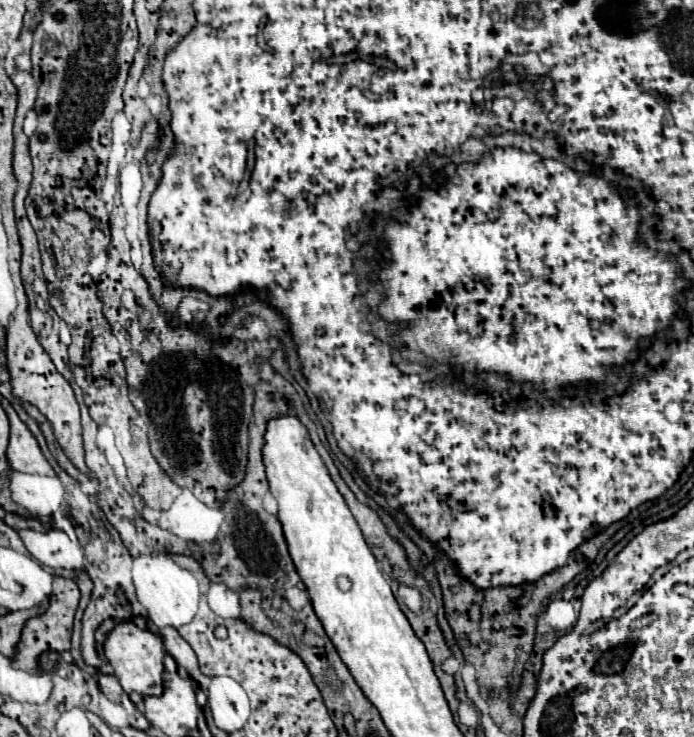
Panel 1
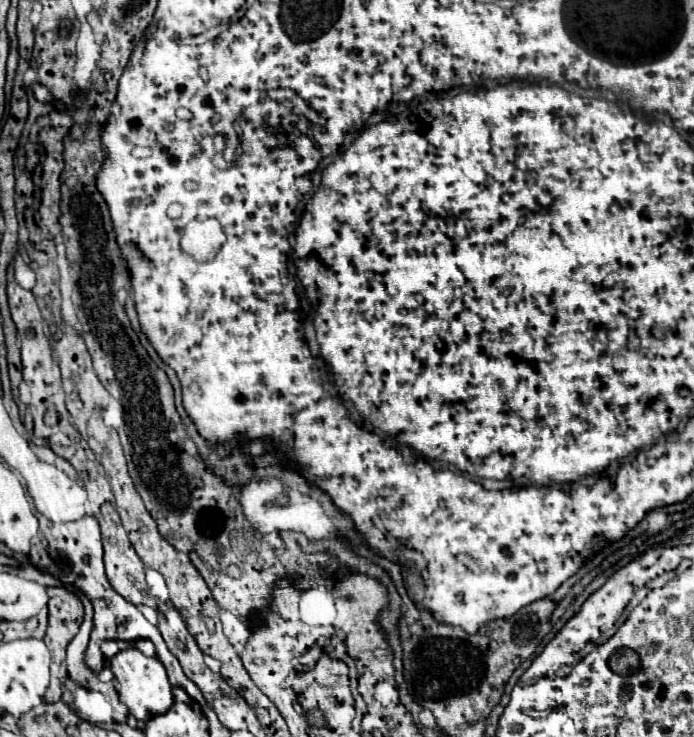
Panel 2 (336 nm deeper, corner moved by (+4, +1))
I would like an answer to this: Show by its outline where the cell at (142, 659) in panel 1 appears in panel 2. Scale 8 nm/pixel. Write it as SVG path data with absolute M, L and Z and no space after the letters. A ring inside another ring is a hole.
M129 647L119 651L111 661L109 667L115 675L117 681L117 693L121 703L129 707L129 713L135 719L147 721L147 717L153 717L155 713L165 713L173 705L173 693L171 693L171 683L167 679L165 667L157 657L147 657L139 649Z

